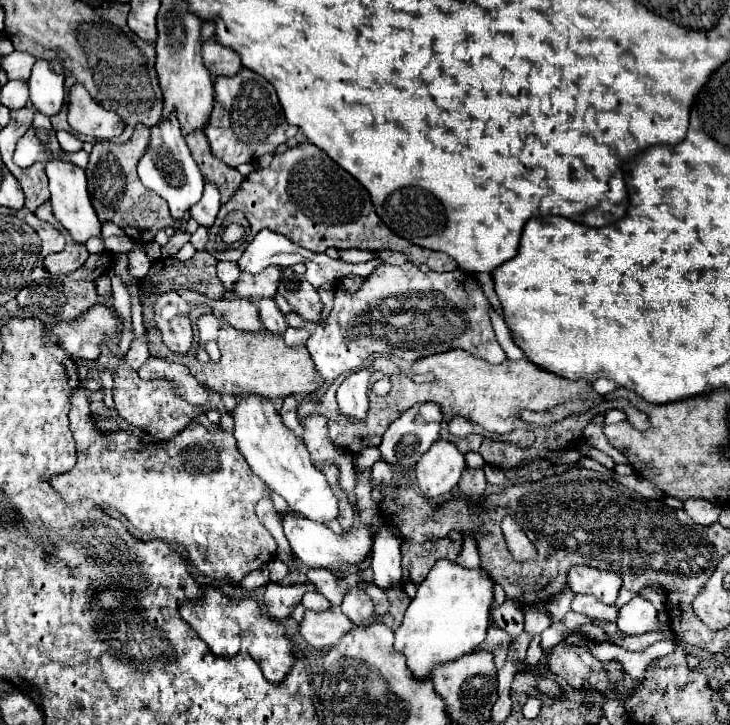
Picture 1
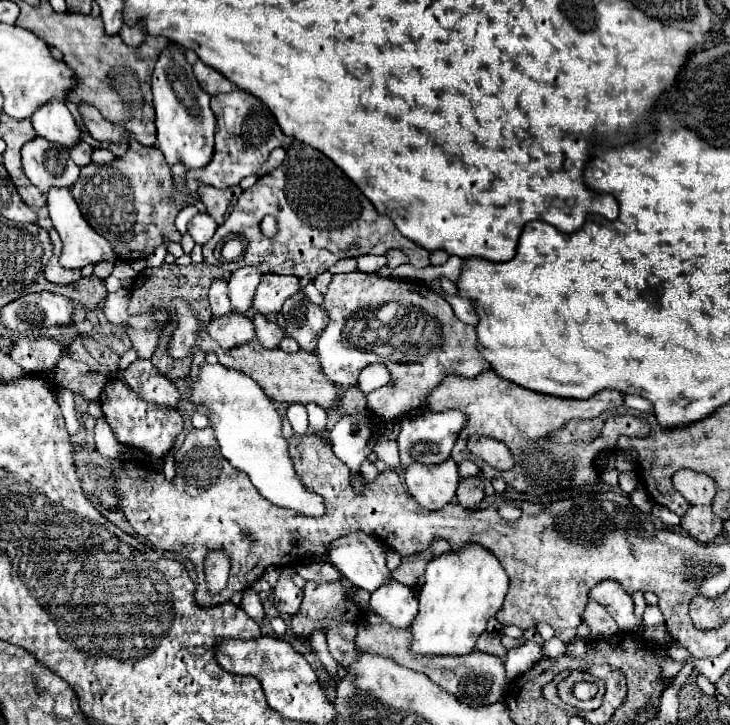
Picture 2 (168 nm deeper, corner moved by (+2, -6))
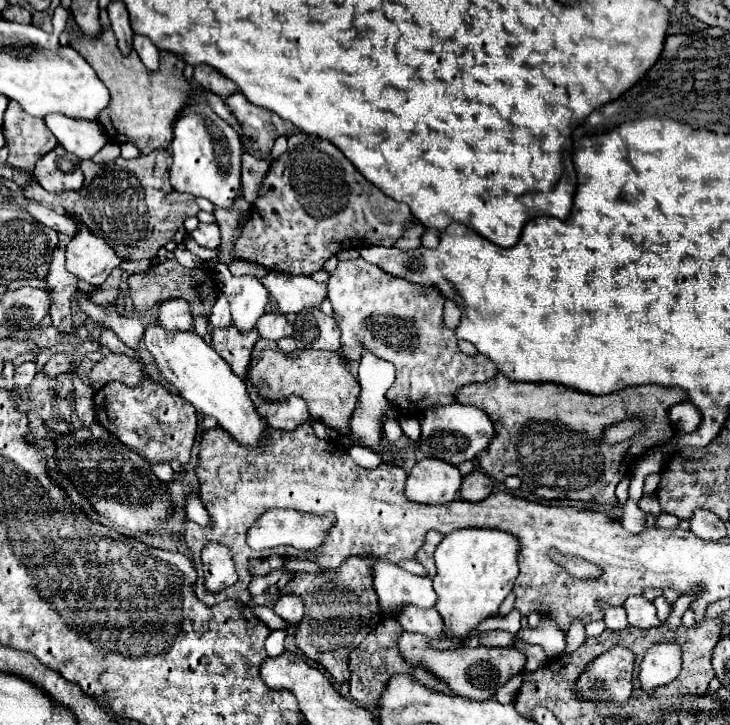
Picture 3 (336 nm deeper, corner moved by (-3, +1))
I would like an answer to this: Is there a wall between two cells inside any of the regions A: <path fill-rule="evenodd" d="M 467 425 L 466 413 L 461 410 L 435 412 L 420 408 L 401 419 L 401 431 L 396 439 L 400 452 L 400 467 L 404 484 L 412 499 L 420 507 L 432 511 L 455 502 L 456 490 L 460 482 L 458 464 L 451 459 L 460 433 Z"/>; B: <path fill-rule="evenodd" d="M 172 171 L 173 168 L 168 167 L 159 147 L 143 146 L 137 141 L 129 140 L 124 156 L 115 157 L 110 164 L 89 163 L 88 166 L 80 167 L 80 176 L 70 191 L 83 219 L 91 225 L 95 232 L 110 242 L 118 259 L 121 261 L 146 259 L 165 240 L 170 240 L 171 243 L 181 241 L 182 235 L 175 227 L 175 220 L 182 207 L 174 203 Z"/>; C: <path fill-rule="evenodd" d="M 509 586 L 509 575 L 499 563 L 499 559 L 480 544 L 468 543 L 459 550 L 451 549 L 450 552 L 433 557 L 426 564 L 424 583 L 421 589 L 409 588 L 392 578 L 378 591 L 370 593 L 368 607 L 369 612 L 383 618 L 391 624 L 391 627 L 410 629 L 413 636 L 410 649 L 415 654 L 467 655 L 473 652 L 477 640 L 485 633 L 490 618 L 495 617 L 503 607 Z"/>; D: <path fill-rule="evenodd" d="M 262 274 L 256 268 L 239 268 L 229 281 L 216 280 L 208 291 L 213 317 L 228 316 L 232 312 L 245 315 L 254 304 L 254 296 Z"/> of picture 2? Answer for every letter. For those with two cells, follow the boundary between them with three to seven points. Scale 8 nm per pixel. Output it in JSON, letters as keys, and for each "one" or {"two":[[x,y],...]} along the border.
{"A":{"two":[[450,459],[436,464],[413,462],[402,470]]},"B":"one","C":{"two":[[418,590],[418,612],[410,628]]},"D":{"two":[[228,281],[227,299],[232,311]]}}

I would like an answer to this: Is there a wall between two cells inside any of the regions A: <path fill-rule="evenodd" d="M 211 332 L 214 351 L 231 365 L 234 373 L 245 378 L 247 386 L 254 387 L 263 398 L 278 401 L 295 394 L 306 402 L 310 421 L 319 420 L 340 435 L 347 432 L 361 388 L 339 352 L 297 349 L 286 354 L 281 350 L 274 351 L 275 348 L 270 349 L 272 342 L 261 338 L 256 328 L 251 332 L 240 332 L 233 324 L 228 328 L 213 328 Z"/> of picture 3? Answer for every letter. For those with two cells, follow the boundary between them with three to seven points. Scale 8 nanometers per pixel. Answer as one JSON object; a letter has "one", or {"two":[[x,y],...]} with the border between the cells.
{"A":{"two":[[260,338],[250,350],[250,359],[245,377]]}}

